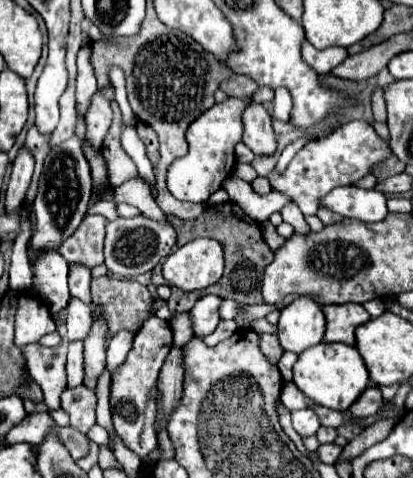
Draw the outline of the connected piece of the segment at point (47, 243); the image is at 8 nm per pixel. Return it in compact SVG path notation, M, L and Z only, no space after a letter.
M77 137L63 141L53 147L45 157L45 167L39 179L39 191L33 201L33 213L37 217L37 233L31 237L31 247L35 249L55 249L65 237L69 237L85 217L91 203L91 173L85 155L81 153L81 143Z

